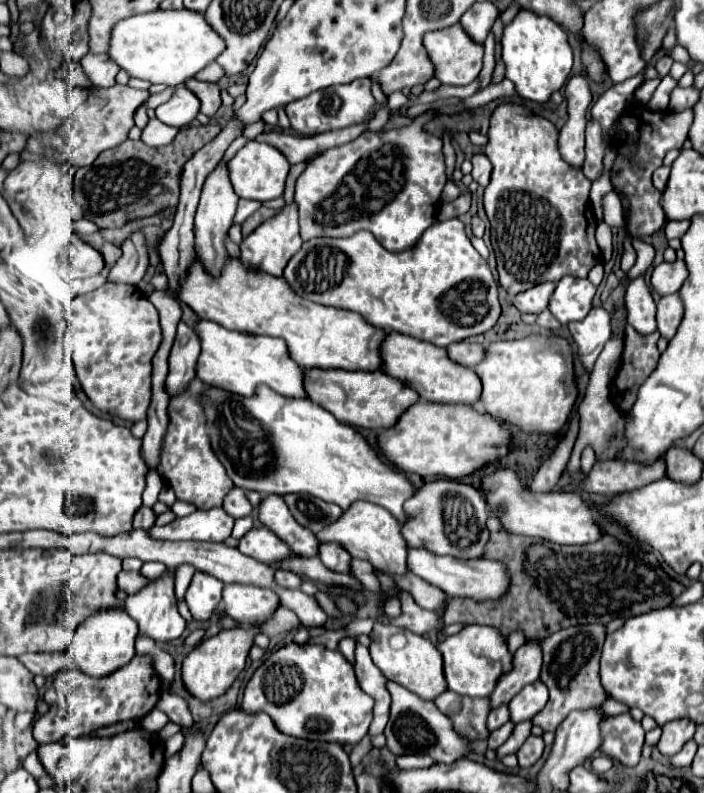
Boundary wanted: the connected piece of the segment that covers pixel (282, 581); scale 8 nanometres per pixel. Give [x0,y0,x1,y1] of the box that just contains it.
[274,570,302,588]

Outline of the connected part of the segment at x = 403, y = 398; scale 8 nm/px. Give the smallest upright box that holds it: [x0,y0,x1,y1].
[306,370,418,430]

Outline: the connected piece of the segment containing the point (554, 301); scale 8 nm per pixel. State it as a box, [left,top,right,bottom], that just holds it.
[548,276,596,324]

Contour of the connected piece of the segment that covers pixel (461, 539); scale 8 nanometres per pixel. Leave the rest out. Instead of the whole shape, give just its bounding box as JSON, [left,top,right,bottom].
[402,480,490,560]

